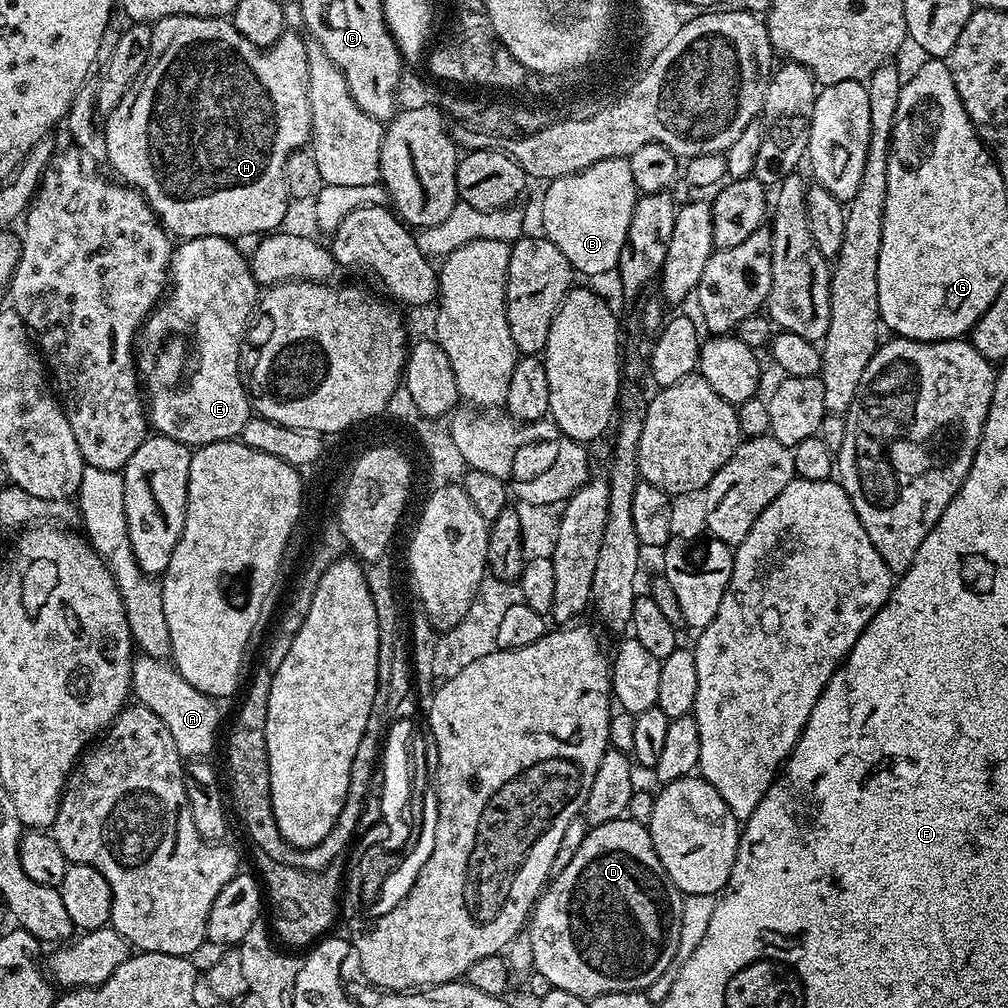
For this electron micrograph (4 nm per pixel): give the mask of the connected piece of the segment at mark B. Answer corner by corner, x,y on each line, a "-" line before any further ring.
627,157
604,159
584,172
551,181
542,200
542,232
562,251
580,275
613,273
628,240
630,218
638,199

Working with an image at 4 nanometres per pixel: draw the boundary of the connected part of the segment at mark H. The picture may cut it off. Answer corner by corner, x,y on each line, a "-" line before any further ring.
163,16
161,20
152,24
152,41
150,42
150,58
146,58
146,66
142,66
142,74
138,74
138,78
129,88
128,93
122,98
122,102
118,102
118,106
114,106
112,113
106,117
102,124
102,131
106,138
106,150
108,151
107,163
112,164
112,168
117,172
115,175
119,177
123,183
133,187
141,196
144,197
152,213
160,219
160,224
173,237
180,240
193,240
194,238
202,238
203,236
227,236
229,238
237,238
236,236
252,236
259,237
261,234
275,232
281,227
280,224
284,220
284,215
288,212
288,204
290,205
290,197
286,190
286,182
284,181
284,167
286,166
286,158
291,152
301,151
309,143
312,134
312,123
310,122
310,98
308,97
308,52
305,41
300,41
300,35
294,30
285,30
278,40
271,44
269,48
255,48
246,38
242,38
242,34
238,34
238,30
233,26
231,19
217,18
214,16

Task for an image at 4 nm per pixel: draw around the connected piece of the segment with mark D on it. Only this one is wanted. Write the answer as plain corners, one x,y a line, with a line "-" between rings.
627,818
611,820
605,824
597,824
589,827
585,840
578,848
577,854
567,864
562,874
550,880
550,883
540,893
540,899
536,901
535,908
530,913
530,937
533,946
533,964
536,972
545,980
545,985
557,988
558,990
570,990
570,994
578,994
585,998
593,998
611,992
643,992
654,983
663,981
664,971
676,960
678,950
678,934
682,930
682,906
684,905
684,893
670,882
670,874
666,874
666,866
658,858
654,850
652,835
648,833
645,825
634,822

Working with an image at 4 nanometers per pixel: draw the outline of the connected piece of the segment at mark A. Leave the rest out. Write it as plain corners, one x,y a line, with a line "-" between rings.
137,655
132,661
131,695
162,718
166,730
170,730
174,737
174,746
178,746
181,757
202,758
209,755
220,724
217,703
201,691
194,690
194,686
181,678
175,667
169,666
163,659

